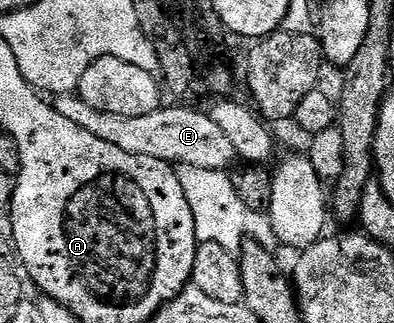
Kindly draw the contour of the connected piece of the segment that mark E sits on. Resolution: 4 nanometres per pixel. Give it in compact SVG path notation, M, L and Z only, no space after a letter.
M75 94L56 95L53 106L61 118L69 118L69 122L81 126L81 130L89 130L93 138L101 138L101 142L109 142L109 146L125 150L125 154L157 158L172 166L197 166L207 172L230 169L237 160L233 142L229 142L221 126L217 126L217 122L213 122L206 111L194 112L191 108L160 106L153 114L122 116L95 110L89 106L89 102L79 99Z

